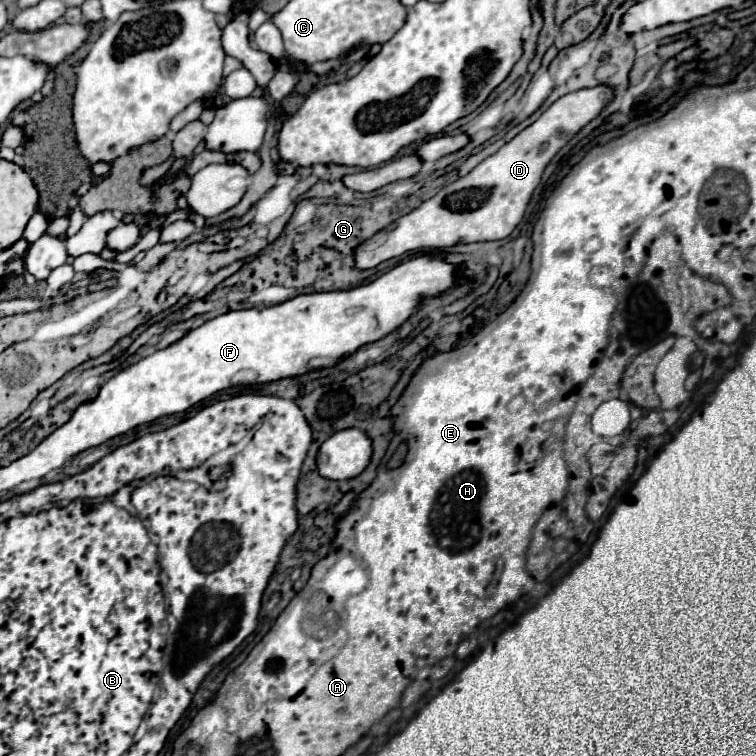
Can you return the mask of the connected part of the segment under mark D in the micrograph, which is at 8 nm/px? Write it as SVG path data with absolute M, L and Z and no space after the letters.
M606 84L570 92L558 98L534 124L522 130L514 140L504 144L496 154L480 162L464 178L444 186L436 196L422 202L416 210L380 230L356 250L356 266L366 270L380 262L402 256L420 248L450 248L456 244L502 240L524 218L532 192L540 184L544 168L604 106L614 98L614 90Z

